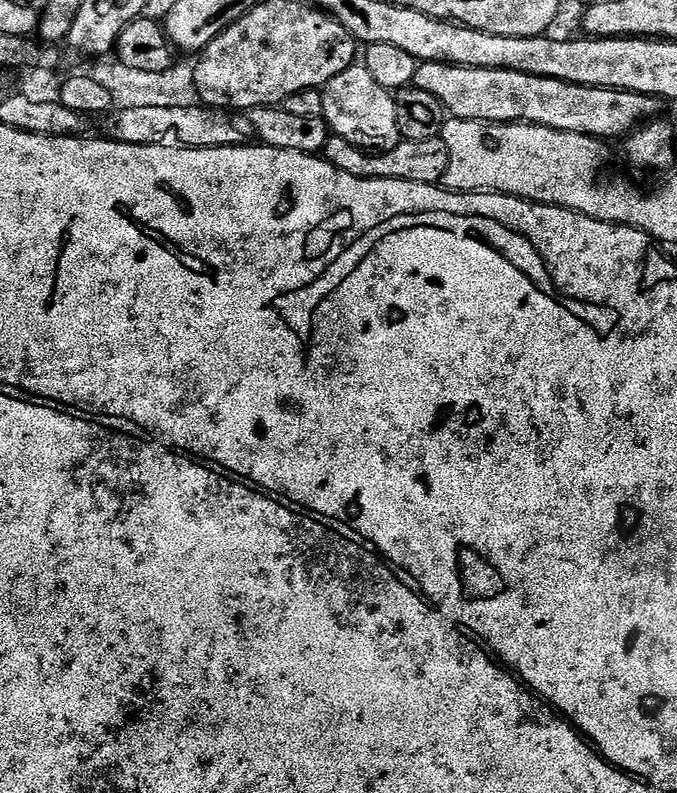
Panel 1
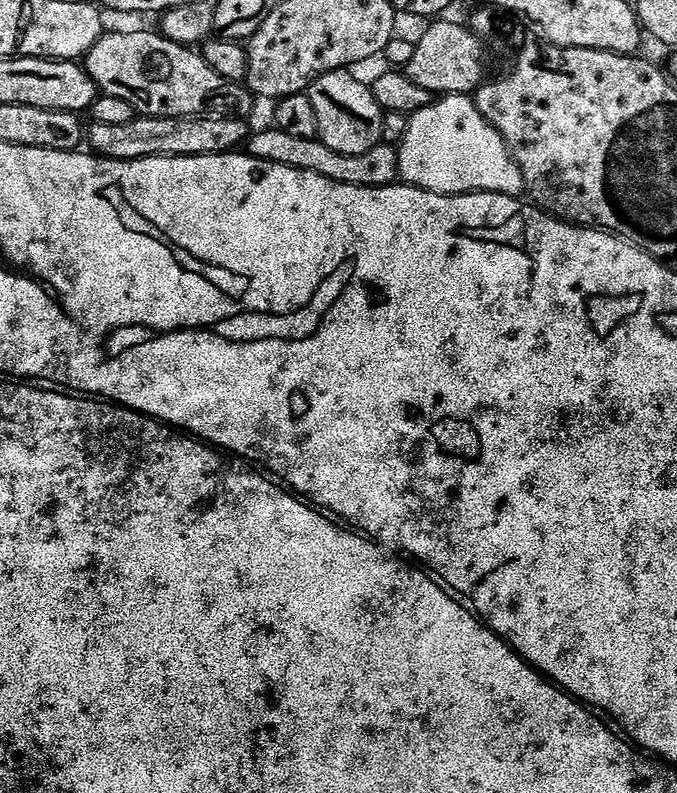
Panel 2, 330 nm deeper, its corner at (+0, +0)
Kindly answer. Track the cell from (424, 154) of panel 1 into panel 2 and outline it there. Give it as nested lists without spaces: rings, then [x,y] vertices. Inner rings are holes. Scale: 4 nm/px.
[[[269,126],[265,132],[260,132],[251,137],[246,145],[247,155],[274,162],[282,166],[290,166],[298,170],[306,170],[314,174],[322,174],[322,178],[330,178],[334,182],[342,182],[350,186],[362,186],[363,188],[387,188],[400,180],[400,154],[393,145],[382,142],[374,146],[366,154],[351,156],[350,154],[338,154],[338,150],[330,150],[320,139],[307,140],[296,138]]]

